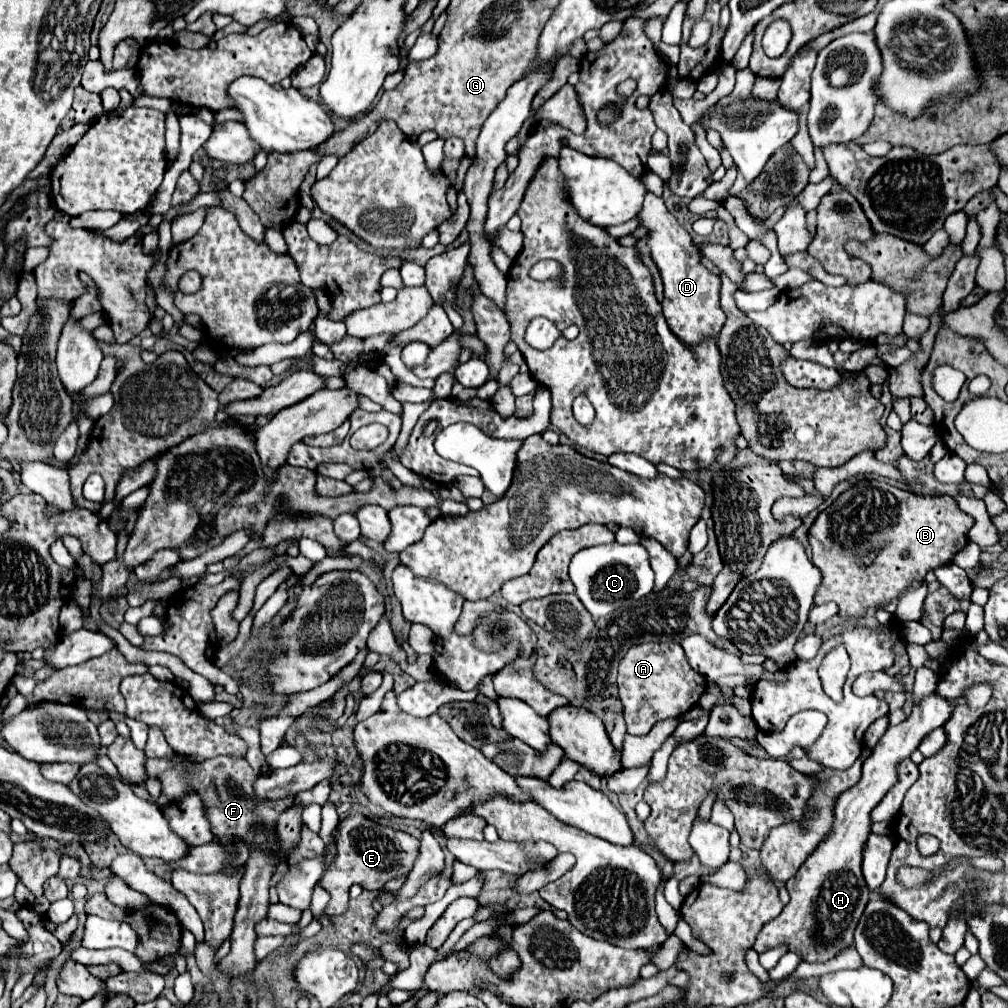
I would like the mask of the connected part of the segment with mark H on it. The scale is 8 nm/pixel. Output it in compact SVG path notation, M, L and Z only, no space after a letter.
M938 695L924 697L914 705L912 715L896 727L888 727L872 755L862 765L862 779L856 787L842 793L834 809L834 823L830 833L808 855L798 873L786 883L790 903L782 913L760 929L754 951L762 953L774 947L788 947L790 953L800 955L806 963L826 963L844 949L854 945L854 929L870 901L870 889L862 875L862 851L872 833L872 809L882 801L888 789L898 781L898 765L918 749L920 741L936 727L942 727L952 713L952 703Z

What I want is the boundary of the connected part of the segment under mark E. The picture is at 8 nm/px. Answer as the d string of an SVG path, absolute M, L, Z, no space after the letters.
M352 811L346 819L338 823L336 847L338 847L338 855L330 865L330 869L320 879L320 885L330 893L330 903L324 909L328 917L346 913L348 889L352 885L360 885L366 891L384 889L384 885L390 879L408 875L416 861L416 853L420 853L420 841L416 837L404 831L394 831L386 825L378 825L366 817L360 817L360 813L356 811Z

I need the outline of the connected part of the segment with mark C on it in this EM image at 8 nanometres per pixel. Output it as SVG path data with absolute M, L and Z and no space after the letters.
M598 545L576 553L570 561L570 579L576 587L578 599L594 619L600 619L618 607L648 595L654 589L654 571L648 561L646 549L638 545Z

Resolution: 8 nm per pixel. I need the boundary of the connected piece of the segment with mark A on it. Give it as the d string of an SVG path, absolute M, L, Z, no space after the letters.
M645 642L634 645L622 657L618 667L618 689L628 733L646 735L656 721L682 717L692 709L692 705L698 705L698 699L706 689L706 681L688 665L688 657L684 657L680 643Z

